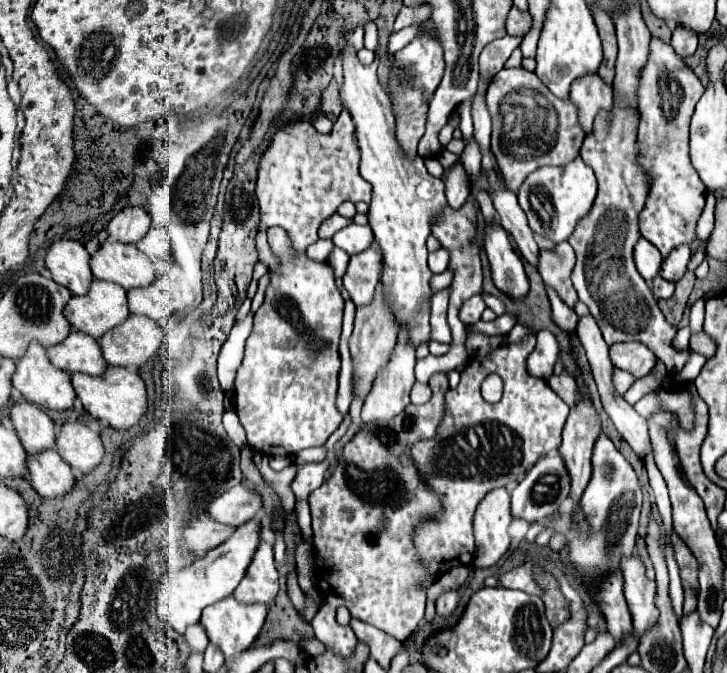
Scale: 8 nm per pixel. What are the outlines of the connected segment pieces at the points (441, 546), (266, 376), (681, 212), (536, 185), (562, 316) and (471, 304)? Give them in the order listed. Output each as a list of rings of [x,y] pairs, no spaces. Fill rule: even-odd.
[[[527,336],[519,344],[507,344],[491,350],[489,356],[473,356],[461,370],[459,386],[445,394],[447,414],[441,422],[441,432],[437,432],[437,440],[417,444],[417,448],[413,448],[413,458],[417,460],[421,474],[429,480],[429,484],[433,484],[435,492],[441,492],[441,500],[445,500],[445,520],[441,520],[441,524],[421,524],[421,528],[417,528],[417,550],[421,552],[421,560],[425,560],[433,578],[441,576],[451,566],[471,564],[475,554],[473,514],[483,496],[493,488],[507,486],[509,482],[521,478],[541,456],[561,444],[561,430],[569,416],[569,406],[549,388],[549,384],[545,384],[545,380],[529,374],[527,358],[533,348],[535,336]],[[487,374],[499,374],[505,382],[503,398],[497,404],[489,404],[481,396],[481,382]]]
[[[269,228],[269,244],[283,258],[283,266],[271,272],[271,284],[263,306],[255,312],[255,326],[245,342],[245,358],[235,380],[235,412],[247,434],[247,444],[268,456],[291,456],[303,448],[321,446],[343,422],[335,408],[337,378],[341,368],[339,336],[343,320],[343,296],[335,286],[333,268],[327,262],[313,262],[305,254],[295,256],[287,232]]]
[[[651,38],[649,64],[645,64],[645,72],[641,74],[641,116],[637,136],[641,156],[637,156],[637,162],[651,178],[651,188],[645,208],[639,214],[639,228],[641,236],[667,258],[675,246],[697,240],[695,228],[705,208],[705,186],[701,186],[689,160],[689,122],[705,88],[671,44],[665,44],[659,38]]]
[[[581,156],[565,166],[541,166],[531,172],[519,188],[519,204],[529,218],[529,226],[537,236],[549,236],[555,242],[567,240],[577,224],[583,218],[597,194],[597,178],[591,166],[587,166]]]
[[[547,288],[547,294],[549,294],[549,300],[551,300],[551,308],[553,308],[553,320],[557,322],[557,326],[565,332],[575,330],[577,314],[567,304],[563,304],[561,298],[551,288]]]
[[[475,294],[473,298],[469,298],[469,300],[461,306],[461,310],[459,310],[461,322],[463,322],[465,326],[473,326],[475,322],[481,320],[481,315],[485,308],[487,308],[487,306],[485,306],[485,302],[483,302],[483,296],[481,296],[481,294]]]

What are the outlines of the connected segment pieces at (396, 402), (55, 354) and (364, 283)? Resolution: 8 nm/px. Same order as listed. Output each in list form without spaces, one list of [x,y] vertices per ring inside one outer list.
[[[405,332],[399,334],[397,340],[397,348],[393,350],[393,356],[389,360],[389,364],[381,370],[381,376],[377,376],[377,384],[373,384],[373,392],[369,392],[365,404],[363,404],[363,412],[361,418],[363,422],[375,422],[375,420],[391,420],[395,416],[399,416],[409,404],[409,392],[415,384],[415,350],[409,348],[409,342],[405,340]]]
[[[71,330],[65,342],[49,348],[47,356],[55,368],[61,368],[69,374],[83,372],[89,376],[101,376],[107,370],[99,344],[91,336],[75,330]]]
[[[371,246],[351,256],[351,262],[343,276],[343,286],[349,292],[355,306],[363,306],[373,300],[375,288],[381,278],[381,270],[383,270],[383,254],[377,246]]]

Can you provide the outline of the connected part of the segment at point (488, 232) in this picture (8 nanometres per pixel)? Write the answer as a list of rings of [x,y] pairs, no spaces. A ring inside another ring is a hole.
[[[495,222],[485,226],[483,248],[491,264],[495,286],[513,298],[525,296],[525,292],[529,292],[529,280],[525,276],[523,262],[513,250],[509,234],[501,224]]]

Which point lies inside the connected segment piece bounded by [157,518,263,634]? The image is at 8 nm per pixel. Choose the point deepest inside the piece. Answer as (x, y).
(181, 597)

